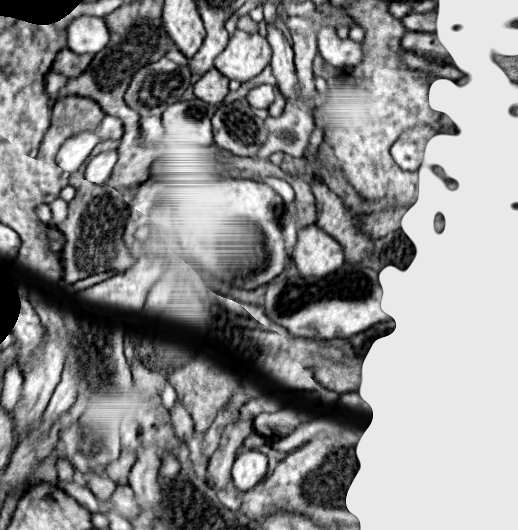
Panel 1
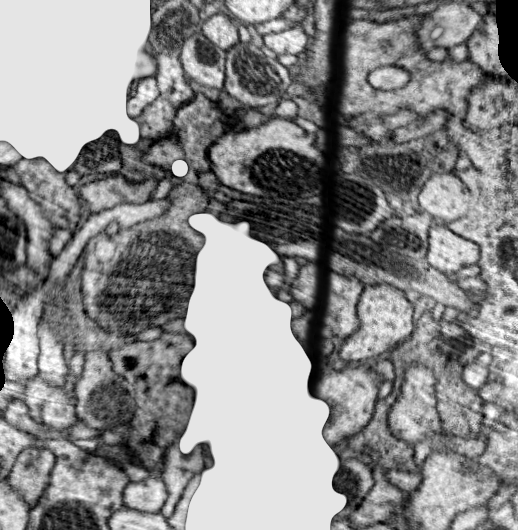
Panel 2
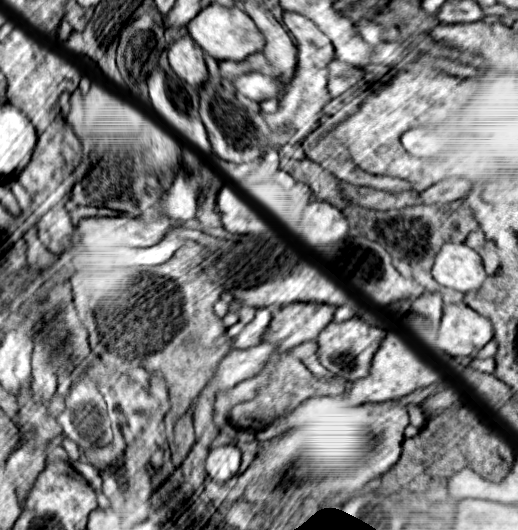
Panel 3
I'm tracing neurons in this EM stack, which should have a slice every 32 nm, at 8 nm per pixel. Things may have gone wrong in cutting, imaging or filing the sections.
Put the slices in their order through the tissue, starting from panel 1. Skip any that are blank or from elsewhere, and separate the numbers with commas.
1, 3, 2

